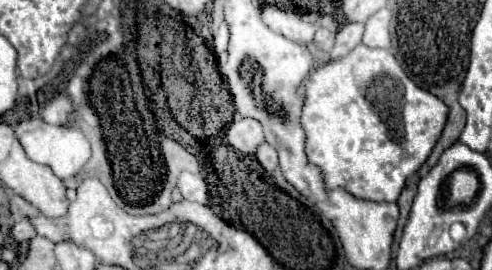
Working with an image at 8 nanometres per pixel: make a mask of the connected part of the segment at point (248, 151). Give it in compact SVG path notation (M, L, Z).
M237 117L231 121L227 135L225 135L225 143L231 145L235 151L243 153L243 155L255 155L255 149L263 143L263 127L257 119L243 119Z

